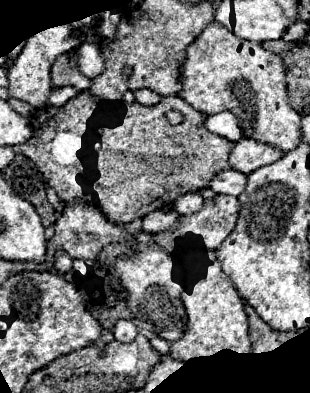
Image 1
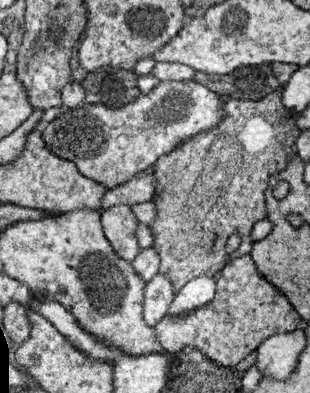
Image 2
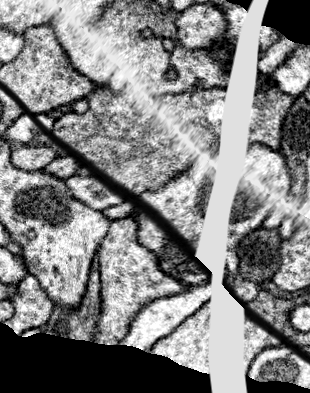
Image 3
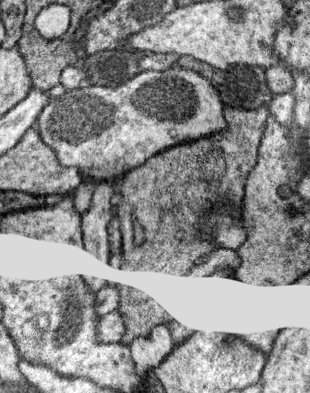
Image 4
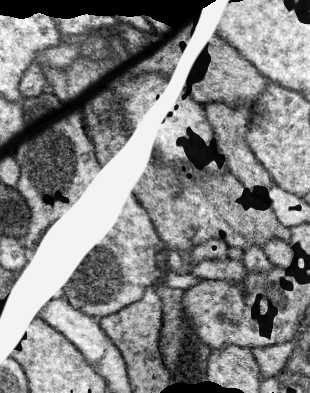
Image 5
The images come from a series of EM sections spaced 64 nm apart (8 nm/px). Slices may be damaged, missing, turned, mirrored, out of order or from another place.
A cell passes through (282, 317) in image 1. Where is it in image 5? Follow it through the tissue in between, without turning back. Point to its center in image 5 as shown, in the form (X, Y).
(223, 315)

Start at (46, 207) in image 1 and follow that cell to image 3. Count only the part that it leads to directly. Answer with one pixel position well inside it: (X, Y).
(301, 128)

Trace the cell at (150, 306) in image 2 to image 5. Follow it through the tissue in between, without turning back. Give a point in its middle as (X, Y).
(280, 253)

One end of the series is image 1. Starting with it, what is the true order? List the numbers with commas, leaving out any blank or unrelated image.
1, 2, 3, 4, 5

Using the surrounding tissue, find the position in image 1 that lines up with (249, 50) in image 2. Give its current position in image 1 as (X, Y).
(0, 195)

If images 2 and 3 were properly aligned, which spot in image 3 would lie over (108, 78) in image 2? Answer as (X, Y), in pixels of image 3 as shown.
(264, 262)

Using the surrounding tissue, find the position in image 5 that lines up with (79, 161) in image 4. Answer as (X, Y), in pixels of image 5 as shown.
(140, 283)

